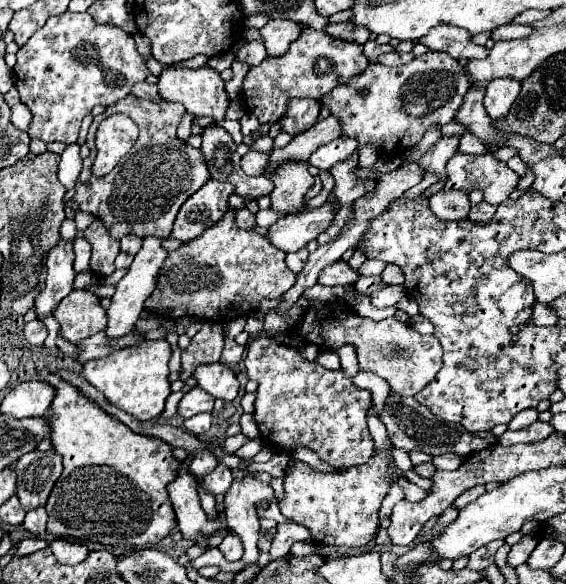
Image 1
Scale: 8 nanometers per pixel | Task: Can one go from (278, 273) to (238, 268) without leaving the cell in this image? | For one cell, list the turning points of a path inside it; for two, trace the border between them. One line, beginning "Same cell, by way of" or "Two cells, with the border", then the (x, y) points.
Same cell, by way of (245, 274)

